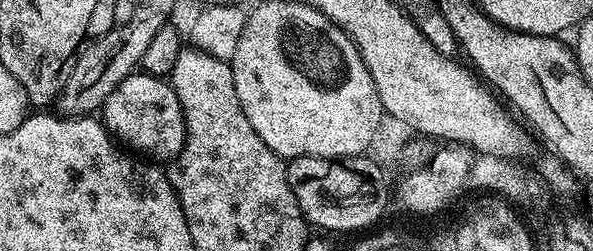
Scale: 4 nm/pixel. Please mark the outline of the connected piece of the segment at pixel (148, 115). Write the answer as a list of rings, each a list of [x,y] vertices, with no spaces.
[[[133,73],[126,76],[106,97],[102,122],[117,144],[156,165],[175,159],[184,144],[184,114],[180,103],[171,82],[158,75]]]

